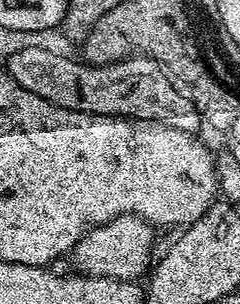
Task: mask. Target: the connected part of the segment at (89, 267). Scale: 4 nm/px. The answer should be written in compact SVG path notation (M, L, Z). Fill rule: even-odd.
M116 216L114 220L108 220L105 224L98 224L97 227L88 229L71 252L72 258L77 259L76 271L86 276L109 276L112 280L136 281L144 277L151 264L149 247L153 244L153 232L154 229L137 216Z

